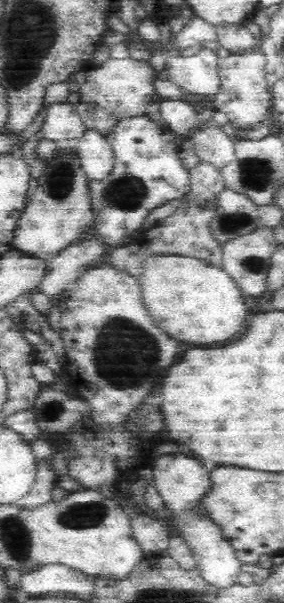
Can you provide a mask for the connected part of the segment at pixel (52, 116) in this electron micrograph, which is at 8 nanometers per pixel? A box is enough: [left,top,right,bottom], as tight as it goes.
[42,102,86,145]

